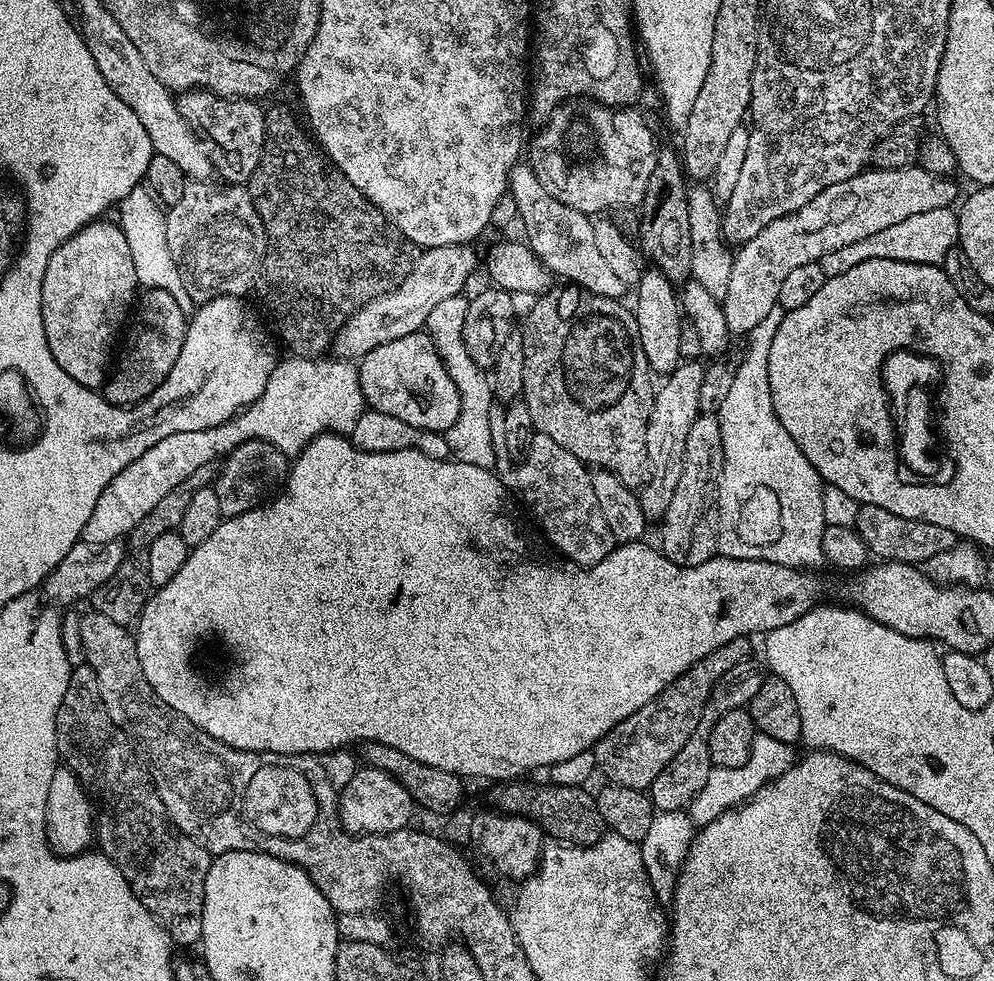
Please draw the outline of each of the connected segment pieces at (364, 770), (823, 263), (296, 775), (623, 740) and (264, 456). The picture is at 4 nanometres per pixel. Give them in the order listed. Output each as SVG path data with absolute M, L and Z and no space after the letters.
M357 767L354 778L338 792L340 825L346 832L358 836L385 836L409 827L413 823L412 808L414 801L406 786L377 768Z
M952 208L926 210L926 214L914 214L914 218L906 218L895 226L886 226L886 230L878 230L878 234L870 234L870 238L862 238L862 242L850 242L850 246L842 246L842 250L826 254L818 263L827 277L842 274L850 270L850 266L858 266L858 262L866 262L870 258L940 264L949 250L957 247L958 238L959 222Z
M282 754L282 762L268 764L260 772L256 772L254 782L248 790L246 808L250 814L250 830L264 838L272 838L276 842L296 842L310 836L312 828L318 828L318 794L314 792L312 780L298 768L298 756Z
M739 636L726 646L718 646L706 658L694 662L686 674L682 674L662 694L658 694L642 710L634 710L630 718L618 722L614 730L610 730L601 740L596 743L596 766L599 775L604 775L604 780L609 784L618 786L639 788L641 790L651 789L654 778L666 770L670 758L686 746L686 738L694 734L698 722L702 718L702 710L714 690L714 682L726 674L738 662L749 659L752 653L753 641L746 636Z
M251 440L235 445L232 451L223 457L220 473L214 485L218 494L218 510L221 517L246 514L252 507L279 493L288 479L289 467L289 457L284 456L282 450L270 446L270 442Z

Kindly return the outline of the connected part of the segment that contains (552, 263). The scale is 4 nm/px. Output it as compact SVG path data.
M517 162L512 168L512 173L508 175L507 195L516 204L519 223L524 223L528 247L548 267L553 277L560 279L561 276L564 279L561 281L594 296L623 297L626 285L602 259L594 238L592 220L585 213L558 202L558 198L554 198L554 194L550 194L546 186L538 182L528 163Z

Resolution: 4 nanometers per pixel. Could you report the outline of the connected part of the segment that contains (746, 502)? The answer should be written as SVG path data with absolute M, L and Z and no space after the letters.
M757 330L747 333L747 340L744 361L736 364L734 382L718 413L724 465L714 501L718 512L720 508L720 517L714 520L716 546L721 556L815 570L826 560L822 550L825 483L774 414L768 369L774 334Z

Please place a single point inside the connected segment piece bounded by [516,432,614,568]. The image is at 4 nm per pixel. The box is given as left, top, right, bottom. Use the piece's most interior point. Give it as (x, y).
(558, 487)

